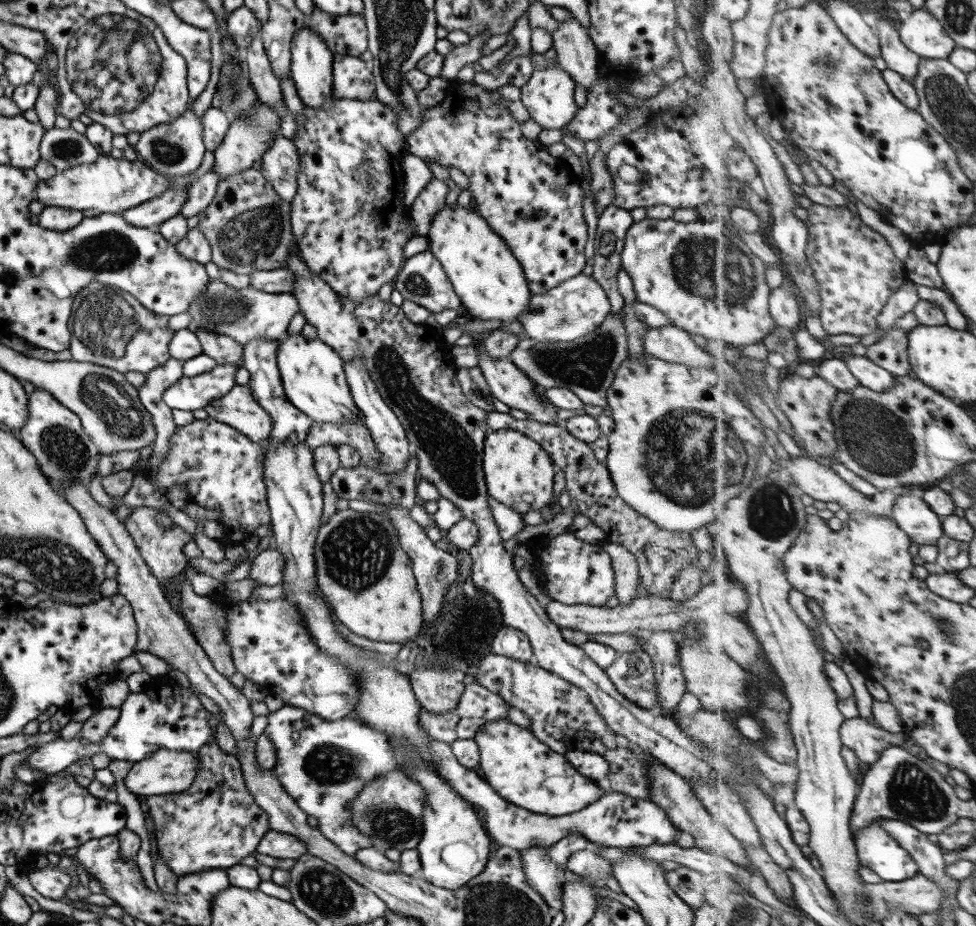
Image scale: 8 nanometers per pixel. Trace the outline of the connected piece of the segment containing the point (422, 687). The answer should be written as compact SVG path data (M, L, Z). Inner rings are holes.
M442 666L416 667L410 674L410 682L416 699L424 711L445 714L460 701L467 684L467 676L460 670L443 670Z

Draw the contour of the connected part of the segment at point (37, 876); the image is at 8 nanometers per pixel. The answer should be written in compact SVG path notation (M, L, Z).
M51 865L29 873L29 880L42 896L52 900L64 900L68 887L75 882L70 871L59 870Z

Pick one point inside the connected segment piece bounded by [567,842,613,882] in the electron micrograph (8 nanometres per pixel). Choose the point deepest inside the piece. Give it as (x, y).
(585, 863)

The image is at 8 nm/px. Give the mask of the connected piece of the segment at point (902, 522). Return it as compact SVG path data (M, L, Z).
M910 489L900 492L893 518L919 545L937 545L939 539L947 534L942 516L928 504L927 499L913 496Z

